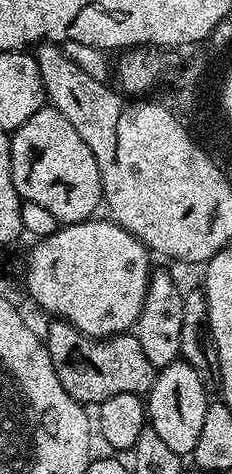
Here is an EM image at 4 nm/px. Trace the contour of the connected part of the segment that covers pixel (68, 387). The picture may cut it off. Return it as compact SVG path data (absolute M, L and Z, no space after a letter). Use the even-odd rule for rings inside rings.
M53 319L50 322L49 330L43 333L43 340L53 360L55 375L59 375L59 383L63 383L63 391L67 391L67 395L82 403L100 403L111 399L111 395L148 394L153 386L155 370L132 332L94 339L80 333L69 321Z

